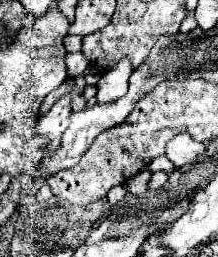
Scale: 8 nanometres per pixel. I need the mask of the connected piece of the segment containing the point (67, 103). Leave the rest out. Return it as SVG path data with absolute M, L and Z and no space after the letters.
M74 86L68 94L64 94L54 106L42 114L36 122L36 134L46 140L58 140L62 132L68 128L68 118L82 110L86 106L86 100L82 98L82 88Z

